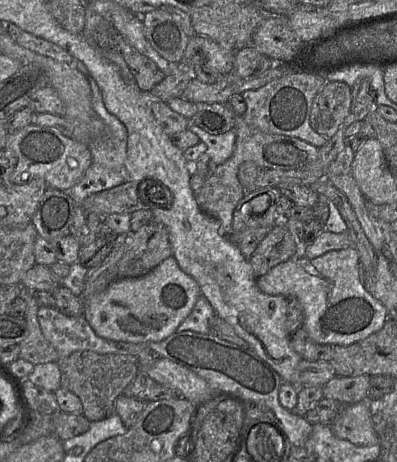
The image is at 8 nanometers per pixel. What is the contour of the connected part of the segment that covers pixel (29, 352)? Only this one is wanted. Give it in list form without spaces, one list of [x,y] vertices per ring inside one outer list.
[[[22,287],[22,298],[27,303],[25,319],[27,322],[27,336],[19,344],[19,358],[26,360],[33,365],[57,362],[59,357],[55,348],[44,337],[39,320],[39,306],[34,297],[34,292],[25,290]]]

